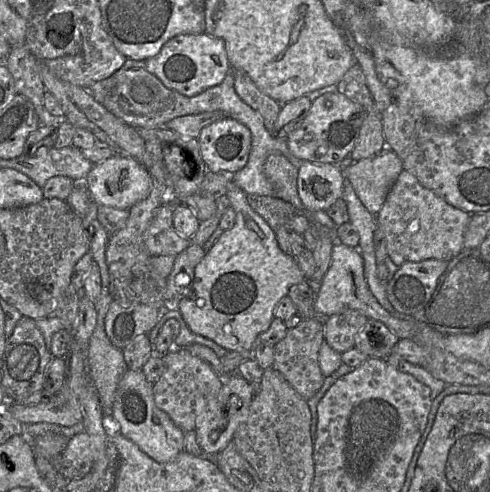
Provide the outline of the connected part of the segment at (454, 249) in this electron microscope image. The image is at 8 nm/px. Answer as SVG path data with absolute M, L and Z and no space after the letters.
M403 170L389 190L375 220L384 233L388 257L400 267L405 262L427 259L449 262L464 249L464 233L470 215L424 188L411 173Z

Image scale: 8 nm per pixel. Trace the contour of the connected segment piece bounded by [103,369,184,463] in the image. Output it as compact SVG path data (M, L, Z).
M127 369L118 383L112 413L103 417L106 430L119 431L149 457L159 463L173 460L184 450L184 432L160 410L154 401L153 384L149 383L141 371Z

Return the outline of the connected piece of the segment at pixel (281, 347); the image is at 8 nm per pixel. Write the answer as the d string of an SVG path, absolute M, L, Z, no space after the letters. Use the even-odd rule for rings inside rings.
M318 318L300 319L298 324L287 329L286 335L274 347L273 368L278 370L285 380L304 399L308 400L322 387L324 375L321 372L318 355L324 341L324 323Z

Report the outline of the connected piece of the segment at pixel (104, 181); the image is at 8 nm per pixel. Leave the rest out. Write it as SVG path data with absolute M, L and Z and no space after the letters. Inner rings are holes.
M114 155L94 164L84 180L84 184L95 204L118 209L129 209L149 195L151 175L144 165L136 159L127 155Z

